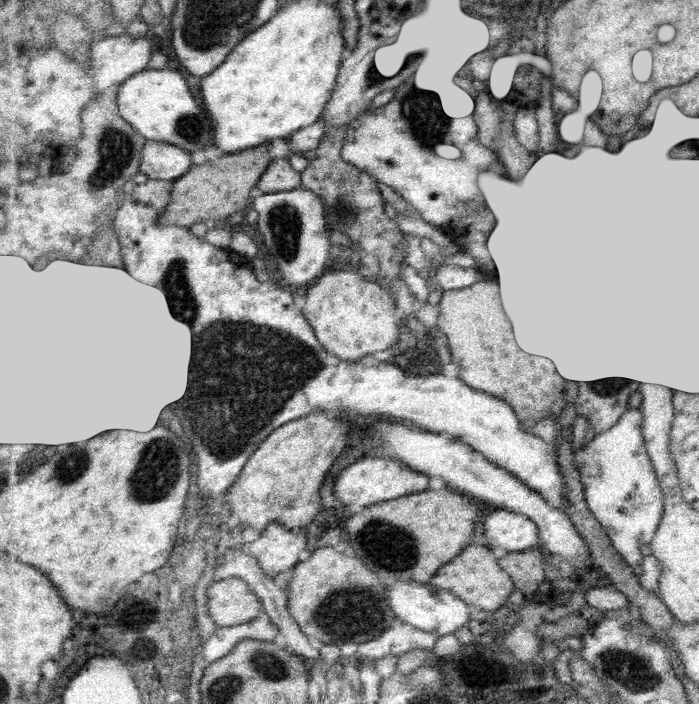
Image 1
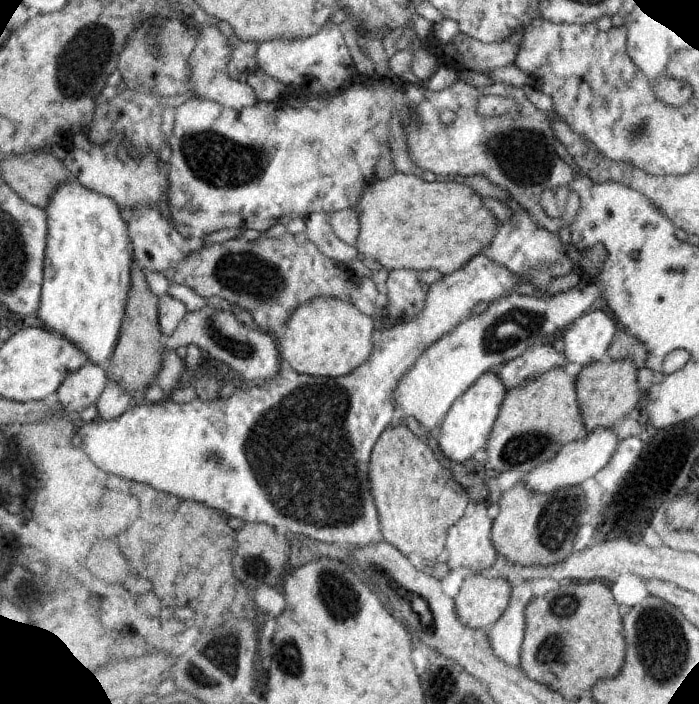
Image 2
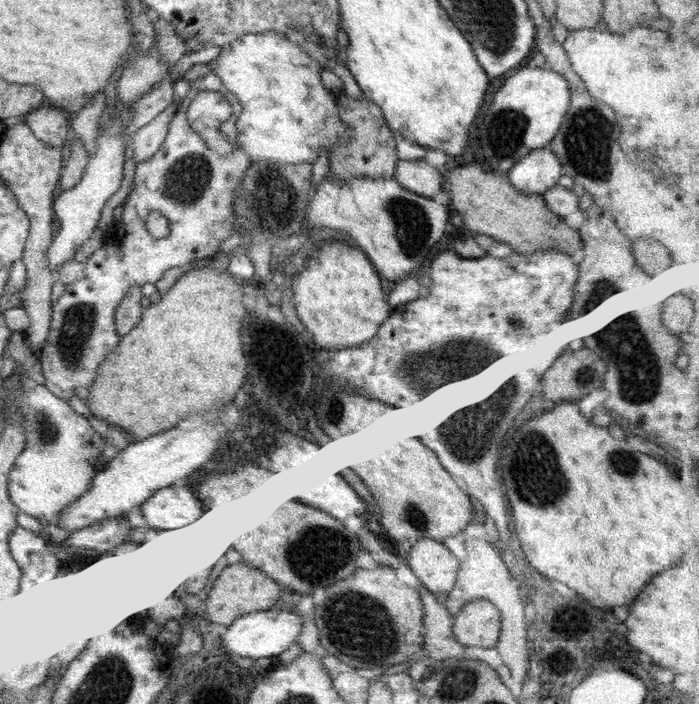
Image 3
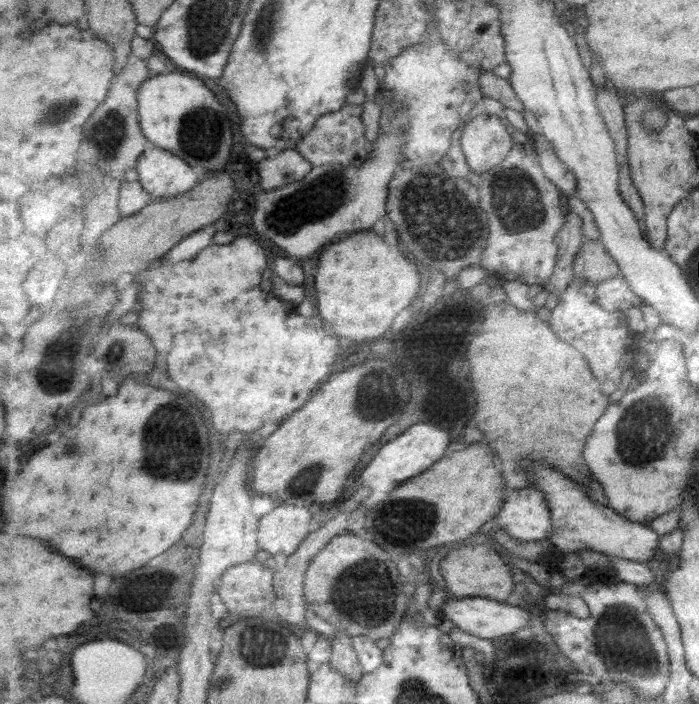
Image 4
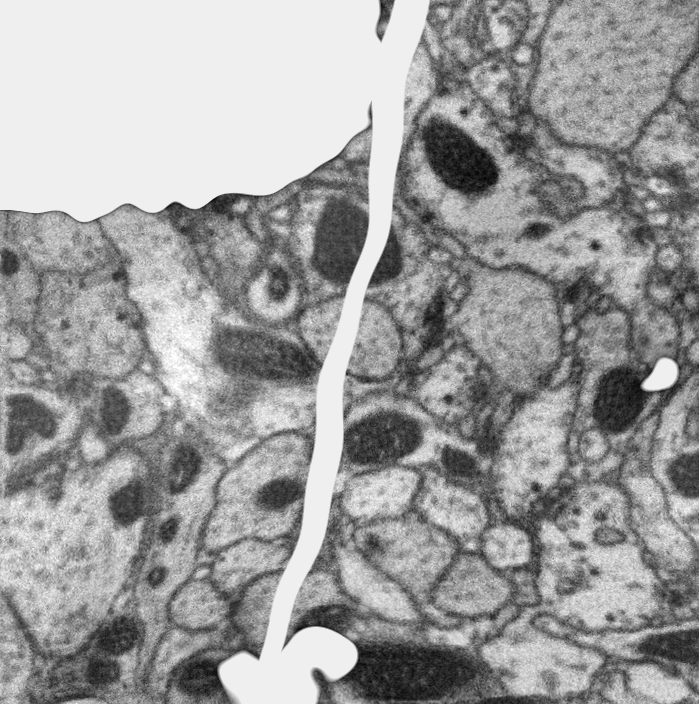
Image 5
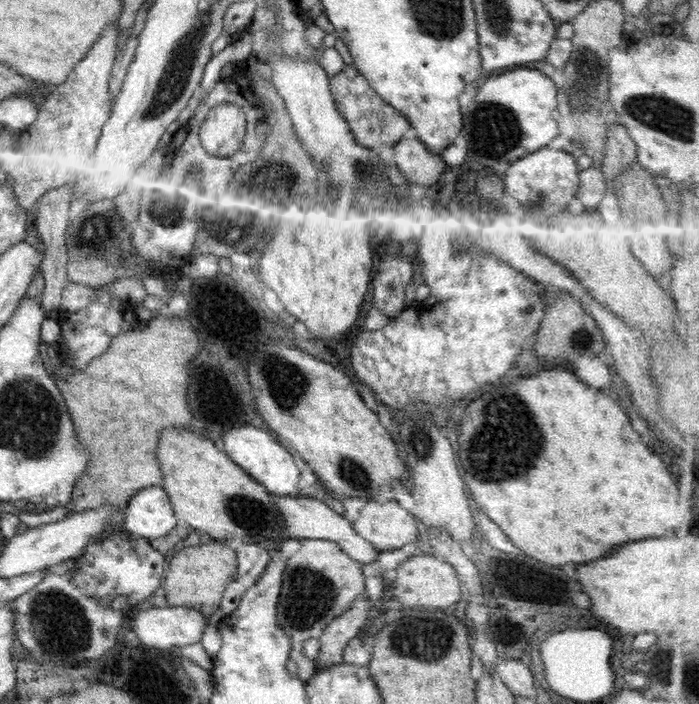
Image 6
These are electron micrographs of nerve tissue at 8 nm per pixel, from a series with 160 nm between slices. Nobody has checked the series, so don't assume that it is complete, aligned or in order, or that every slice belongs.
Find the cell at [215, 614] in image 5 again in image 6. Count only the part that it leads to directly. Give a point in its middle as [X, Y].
[423, 581]

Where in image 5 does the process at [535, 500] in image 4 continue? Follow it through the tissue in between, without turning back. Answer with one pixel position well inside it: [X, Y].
[508, 548]

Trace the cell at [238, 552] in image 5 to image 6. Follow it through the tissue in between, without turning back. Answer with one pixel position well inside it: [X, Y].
[386, 526]

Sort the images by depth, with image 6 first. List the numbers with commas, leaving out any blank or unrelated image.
6, 4, 3, 1, 2, 5

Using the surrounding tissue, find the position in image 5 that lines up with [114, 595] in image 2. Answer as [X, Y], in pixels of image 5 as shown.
[1, 294]

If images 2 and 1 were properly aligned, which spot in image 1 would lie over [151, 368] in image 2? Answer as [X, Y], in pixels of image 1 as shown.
[220, 201]

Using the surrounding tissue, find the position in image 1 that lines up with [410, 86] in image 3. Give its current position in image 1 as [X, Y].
[292, 93]

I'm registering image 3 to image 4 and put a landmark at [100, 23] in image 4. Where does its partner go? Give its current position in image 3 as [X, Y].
[592, 17]

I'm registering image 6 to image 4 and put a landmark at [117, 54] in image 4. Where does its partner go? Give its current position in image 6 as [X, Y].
[591, 55]

